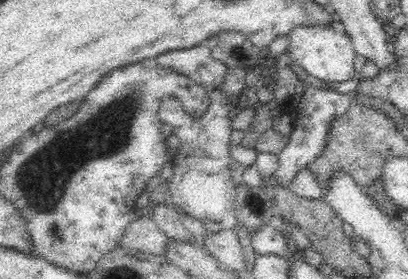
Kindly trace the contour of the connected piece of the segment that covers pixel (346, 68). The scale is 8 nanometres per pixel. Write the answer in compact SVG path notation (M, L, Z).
M329 24L319 25L297 25L288 34L287 51L295 65L311 74L313 78L318 77L328 82L349 81L358 78L355 73L354 59L357 56L353 42L345 33L337 33Z

